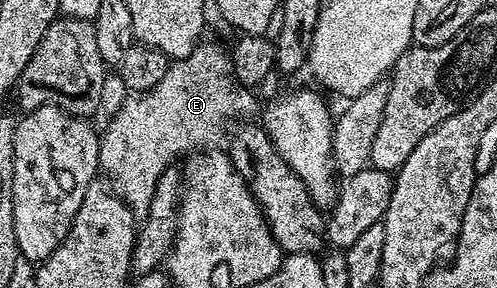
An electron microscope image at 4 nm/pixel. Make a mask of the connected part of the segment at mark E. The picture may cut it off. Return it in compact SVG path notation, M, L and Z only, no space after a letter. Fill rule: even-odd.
M206 42L200 43L195 47L195 50L189 54L187 57L176 59L172 61L165 72L165 76L161 78L160 83L156 84L152 89L147 91L140 91L131 95L128 95L128 98L124 102L121 110L117 112L116 116L113 117L108 126L102 131L100 135L99 142L99 165L102 173L107 174L111 180L109 181L110 189L112 193L118 195L124 203L134 212L137 218L146 217L149 210L149 205L152 204L153 193L156 192L157 182L159 182L161 176L164 172L172 167L175 164L177 156L189 152L203 152L209 151L213 152L219 149L222 149L229 138L229 130L227 134L227 128L229 122L233 118L241 116L239 119L247 120L253 117L256 117L255 114L259 110L256 98L252 95L252 91L249 91L246 87L240 85L235 76L235 69L232 67L232 62L230 58L230 53L222 46L220 43L212 42L213 44L206 44Z

